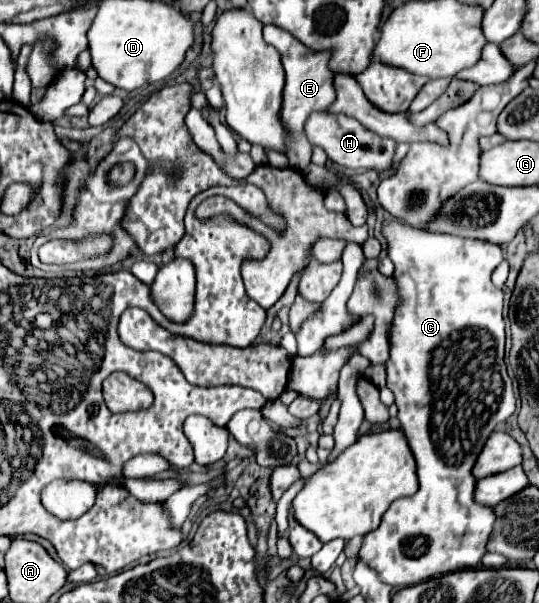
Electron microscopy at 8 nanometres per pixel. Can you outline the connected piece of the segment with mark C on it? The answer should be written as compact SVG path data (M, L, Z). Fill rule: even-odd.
M383 221L381 233L387 241L387 257L393 261L395 271L393 271L393 279L397 283L397 295L399 295L399 305L395 309L395 317L393 317L393 325L389 331L389 341L391 341L391 353L389 359L385 363L387 367L387 387L393 391L395 395L395 405L399 407L399 421L401 421L401 429L409 441L409 447L413 451L413 457L417 461L417 479L419 479L419 489L415 495L411 497L401 497L397 501L393 501L393 505L389 507L389 511L385 511L381 525L365 535L363 547L361 547L361 561L365 561L369 567L373 567L383 583L389 583L393 587L409 587L409 585L417 585L423 583L427 579L451 573L451 571L459 571L459 569L473 569L479 567L481 557L485 555L485 545L487 539L491 535L493 523L495 523L495 513L491 507L479 505L473 501L473 491L475 491L475 477L471 475L471 469L477 461L477 453L481 451L481 447L485 445L487 437L493 433L493 429L507 421L513 411L515 411L515 395L513 395L513 387L511 387L511 379L507 375L505 363L503 363L503 347L505 347L505 323L503 323L503 291L497 289L491 283L491 273L493 269L503 261L503 253L501 247L491 243L491 241L473 241L473 239L465 239L465 237L457 237L457 235L447 235L447 233L433 233L433 231L421 231L421 229L413 229L405 223L399 221Z

